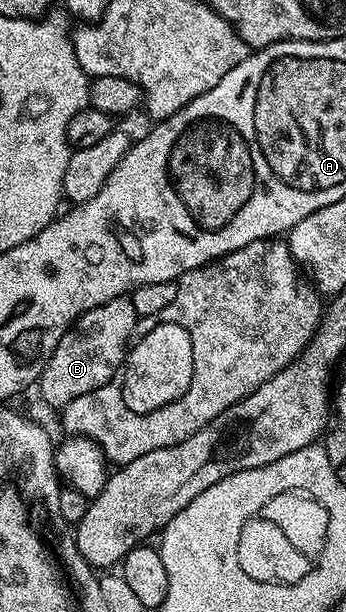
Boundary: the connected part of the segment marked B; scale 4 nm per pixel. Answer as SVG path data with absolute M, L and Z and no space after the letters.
M126 297L113 299L79 315L49 352L50 356L45 356L46 364L44 359L43 367L40 367L44 381L36 381L36 385L60 385L60 409L76 401L76 397L84 397L84 393L92 393L97 387L103 387L121 368L139 319Z

